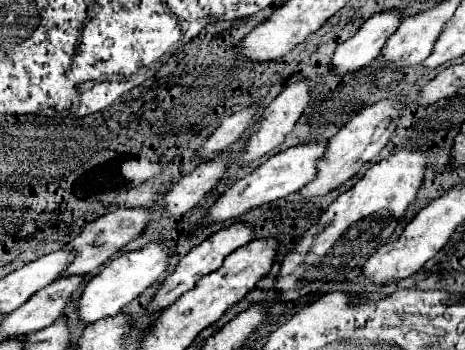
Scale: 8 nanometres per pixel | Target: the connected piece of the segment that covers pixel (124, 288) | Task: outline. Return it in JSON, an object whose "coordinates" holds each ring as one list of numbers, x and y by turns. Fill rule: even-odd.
{"coordinates":[[150,242,142,250,112,258,110,264,106,264,100,272,88,278,82,294,74,300,80,322,88,326,88,324,94,324,96,320,116,316,128,302,140,296,148,286,164,278,166,268,168,268,168,258,170,258,170,250,162,242]]}

